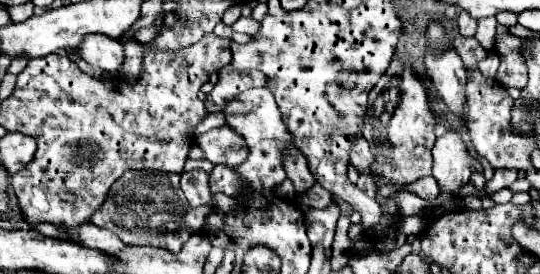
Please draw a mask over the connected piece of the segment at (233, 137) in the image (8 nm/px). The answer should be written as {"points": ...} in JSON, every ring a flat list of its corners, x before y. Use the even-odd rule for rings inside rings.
{"points":[[231,126,209,130,197,136,195,140,203,148,205,158,213,164,225,164,233,168,233,166,241,166,249,156,249,148,243,136,231,130]]}

